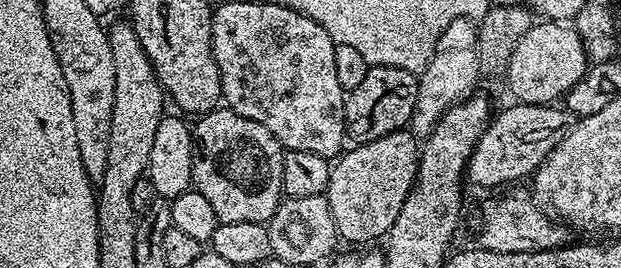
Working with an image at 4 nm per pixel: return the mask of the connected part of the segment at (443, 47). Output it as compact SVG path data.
M456 19L443 29L425 70L417 80L417 108L413 111L411 130L414 135L424 137L433 132L434 125L454 103L463 99L473 88L477 75L482 74L481 62L477 59L477 29L472 19Z

